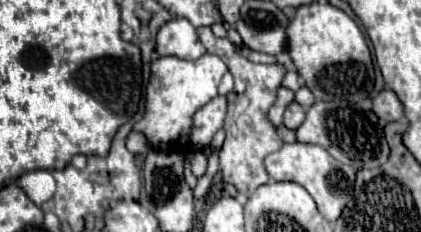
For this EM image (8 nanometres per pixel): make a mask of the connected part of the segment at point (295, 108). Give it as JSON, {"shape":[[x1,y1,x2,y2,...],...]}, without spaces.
{"shape":[[291,103,287,107,287,111,285,111,285,119,283,121,285,121,285,127,297,129,303,123,303,119,305,119,305,109,299,103]]}

